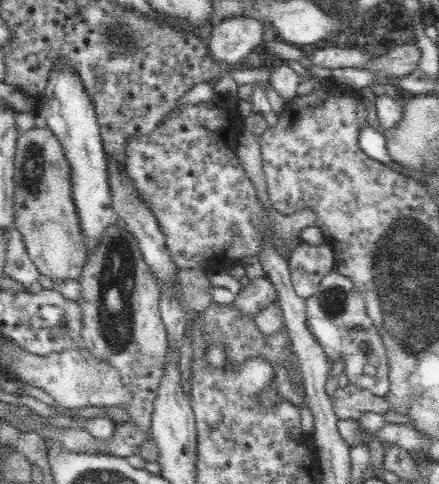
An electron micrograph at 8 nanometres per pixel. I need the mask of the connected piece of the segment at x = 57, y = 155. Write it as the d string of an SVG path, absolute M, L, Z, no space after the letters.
M46 125L31 128L26 134L17 139L15 156L15 197L14 216L16 228L24 237L24 245L28 249L30 259L36 264L40 274L49 276L54 282L78 280L84 263L87 261L87 235L84 234L82 219L79 215L78 204L75 202L74 187L72 186L71 162L64 154L59 139Z

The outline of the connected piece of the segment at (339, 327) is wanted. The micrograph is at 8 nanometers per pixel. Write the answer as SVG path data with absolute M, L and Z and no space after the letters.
M338 270L329 271L321 280L316 294L306 298L306 320L309 330L324 348L327 356L334 362L336 358L342 358L345 361L344 372L346 372L348 382L357 384L357 388L364 388L379 397L385 397L388 394L390 388L388 356L381 335L368 316L365 300L350 278Z

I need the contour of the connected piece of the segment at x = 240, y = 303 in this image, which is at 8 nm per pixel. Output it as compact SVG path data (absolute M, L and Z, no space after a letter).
M265 274L250 281L245 281L240 294L235 296L234 303L244 313L254 317L259 310L266 308L276 300L277 290Z

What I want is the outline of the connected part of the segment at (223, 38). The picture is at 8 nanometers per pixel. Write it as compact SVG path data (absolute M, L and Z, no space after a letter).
M240 15L225 18L213 26L209 51L223 67L244 61L246 56L263 42L263 23L252 16Z

